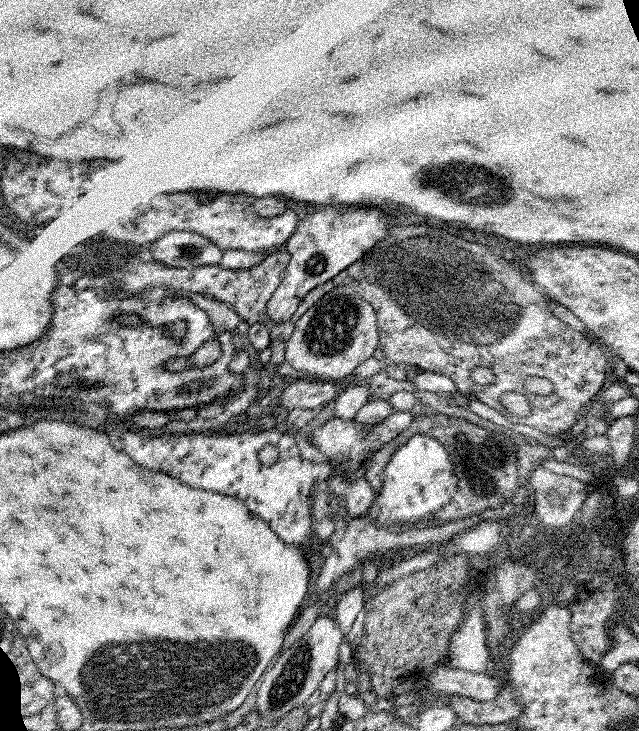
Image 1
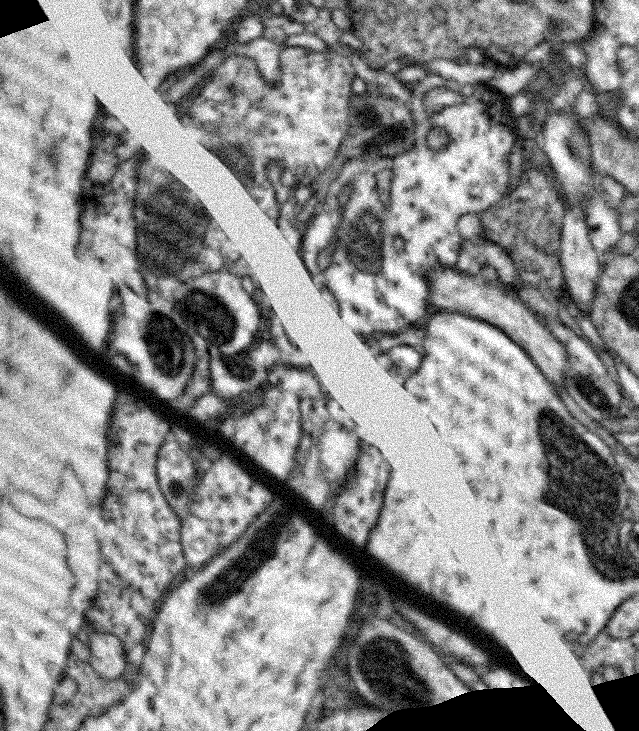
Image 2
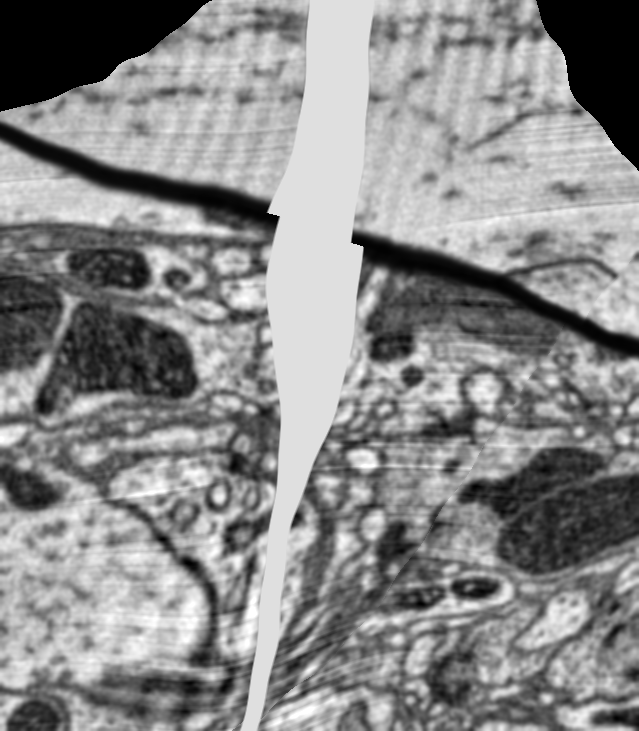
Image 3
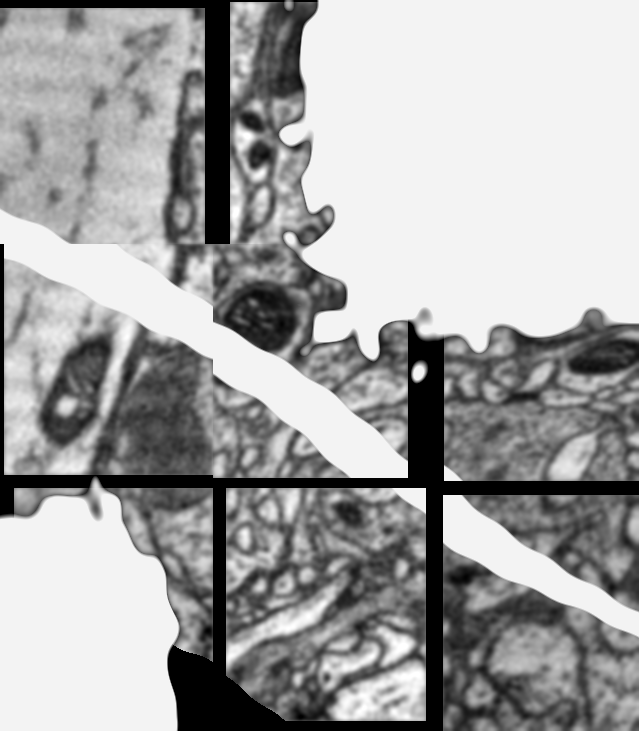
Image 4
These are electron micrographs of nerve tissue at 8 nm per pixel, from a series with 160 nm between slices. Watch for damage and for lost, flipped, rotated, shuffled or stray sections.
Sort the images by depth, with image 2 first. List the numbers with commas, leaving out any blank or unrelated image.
2, 1, 4, 3

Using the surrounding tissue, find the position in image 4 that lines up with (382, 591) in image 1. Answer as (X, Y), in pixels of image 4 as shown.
(525, 429)

